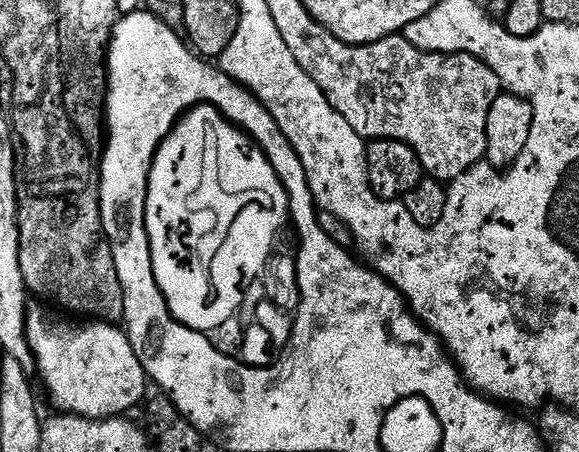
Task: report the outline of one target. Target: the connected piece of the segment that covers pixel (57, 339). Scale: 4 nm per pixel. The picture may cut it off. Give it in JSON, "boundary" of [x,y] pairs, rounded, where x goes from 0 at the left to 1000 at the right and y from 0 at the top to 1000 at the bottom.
{"boundary":[[[52,677],[43,692],[43,743],[57,774],[60,821],[71,827],[86,878],[105,898],[100,903],[107,912],[142,918],[147,927],[199,927],[223,914],[244,881],[252,881],[254,832],[221,739],[207,721],[180,710],[119,706],[97,706],[71,679]]]}

